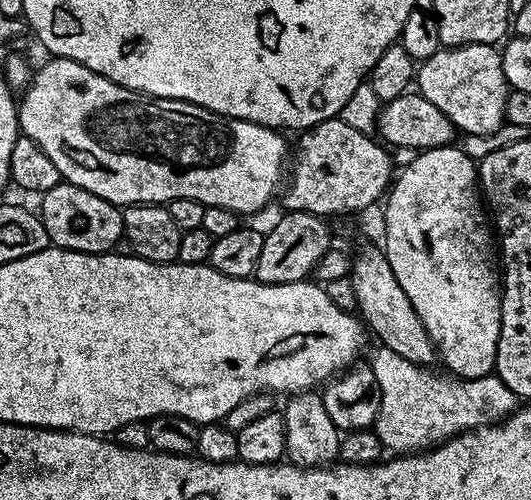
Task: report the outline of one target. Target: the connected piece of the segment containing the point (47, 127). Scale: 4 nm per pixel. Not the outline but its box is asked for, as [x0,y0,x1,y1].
[18,56,288,215]

